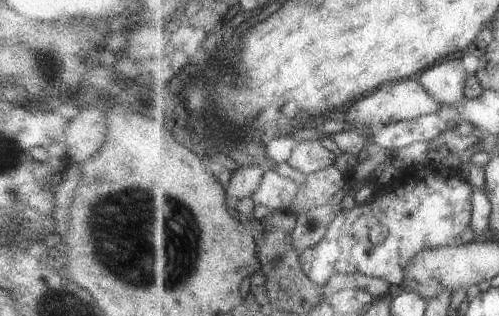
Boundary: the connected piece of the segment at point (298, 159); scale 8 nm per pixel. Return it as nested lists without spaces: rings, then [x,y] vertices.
[[[310,139],[300,142],[286,162],[292,168],[309,175],[334,165],[336,156],[334,152],[328,151],[328,148],[322,146],[317,139]]]

